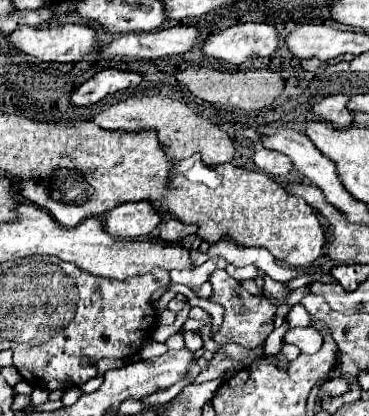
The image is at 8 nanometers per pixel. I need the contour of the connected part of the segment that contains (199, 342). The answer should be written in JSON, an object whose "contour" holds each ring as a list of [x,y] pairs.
{"contour":[[[183,332],[183,338],[185,338],[185,346],[191,350],[191,352],[197,352],[203,348],[203,338],[199,332]]]}

